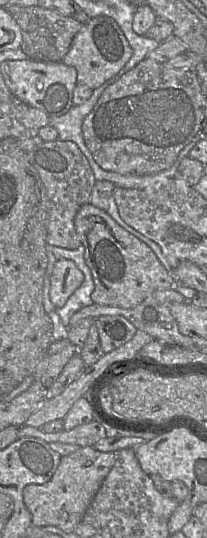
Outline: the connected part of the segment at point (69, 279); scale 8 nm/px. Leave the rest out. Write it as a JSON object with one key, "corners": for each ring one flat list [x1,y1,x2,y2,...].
{"corners":[[57,259,50,276,49,296,51,302,57,308,64,306,83,281,84,274,73,261]]}

